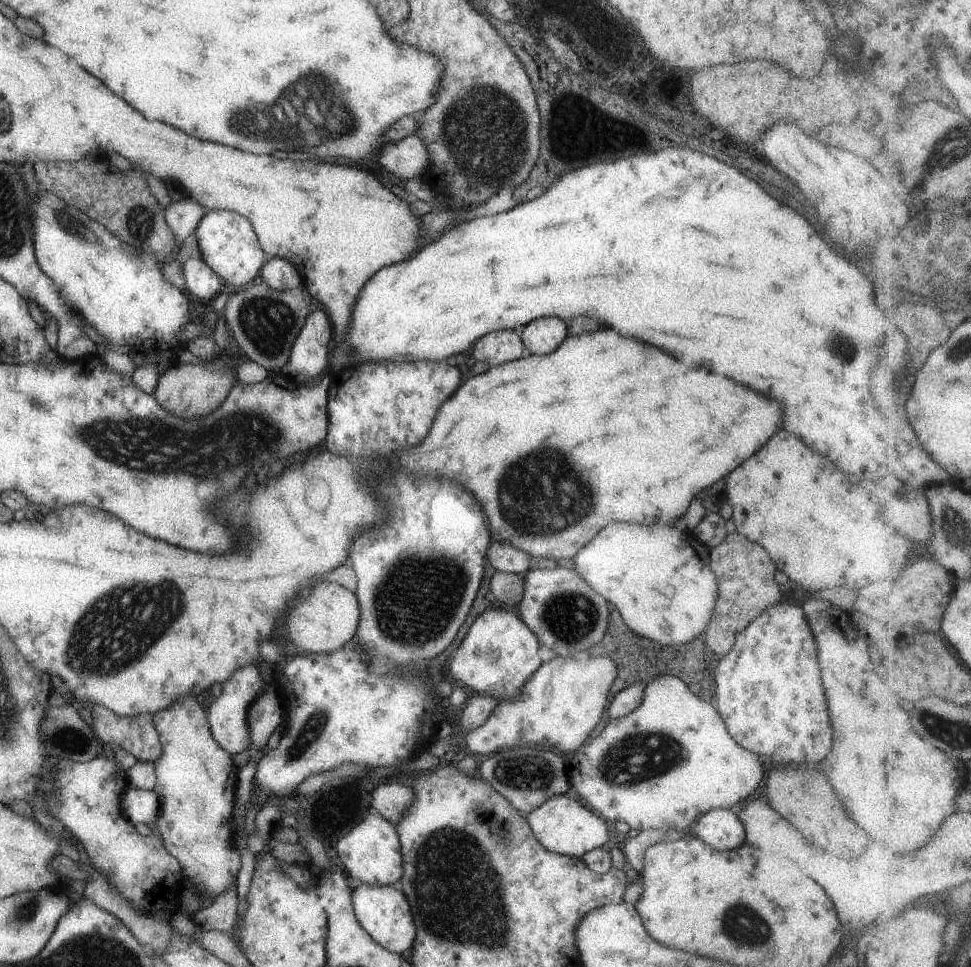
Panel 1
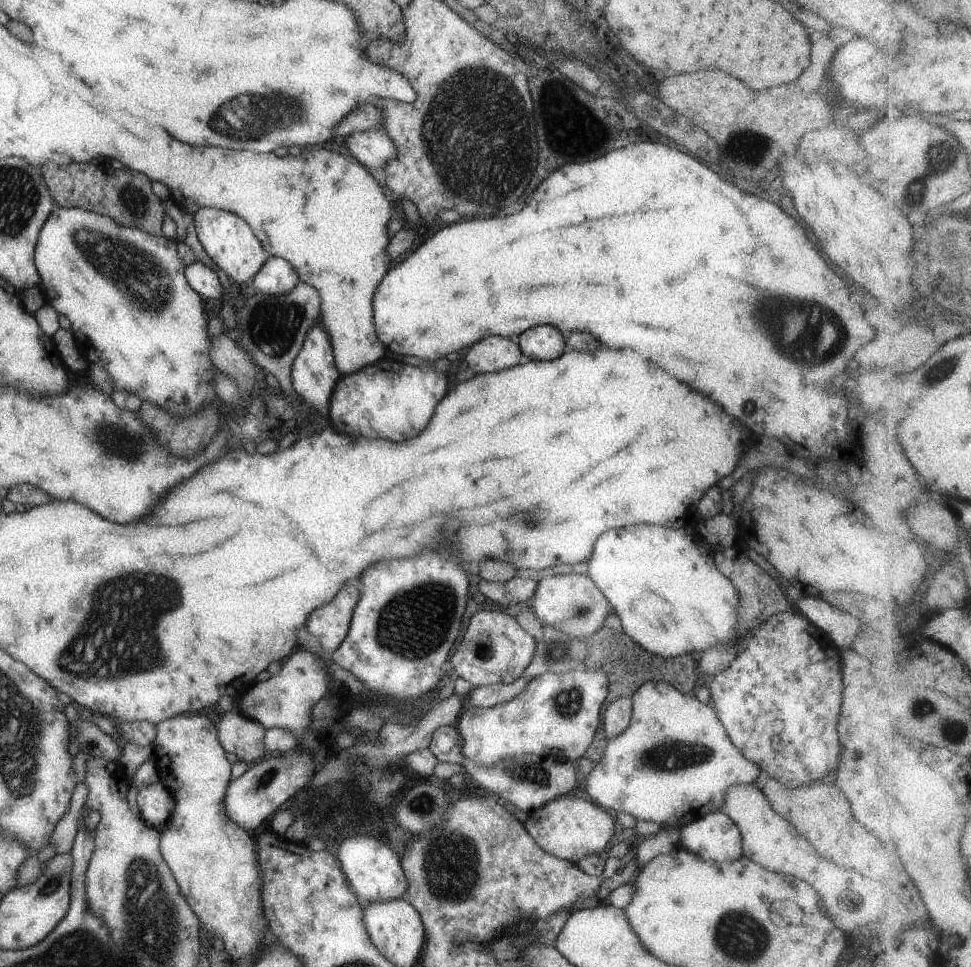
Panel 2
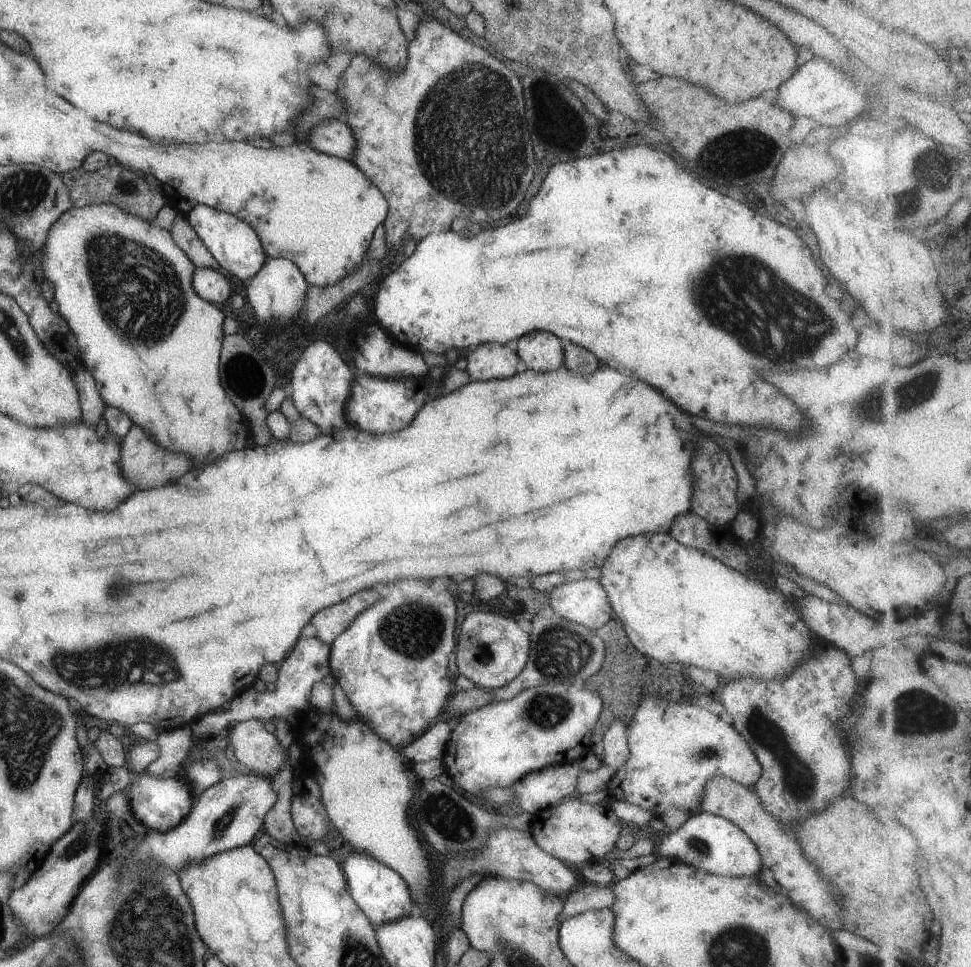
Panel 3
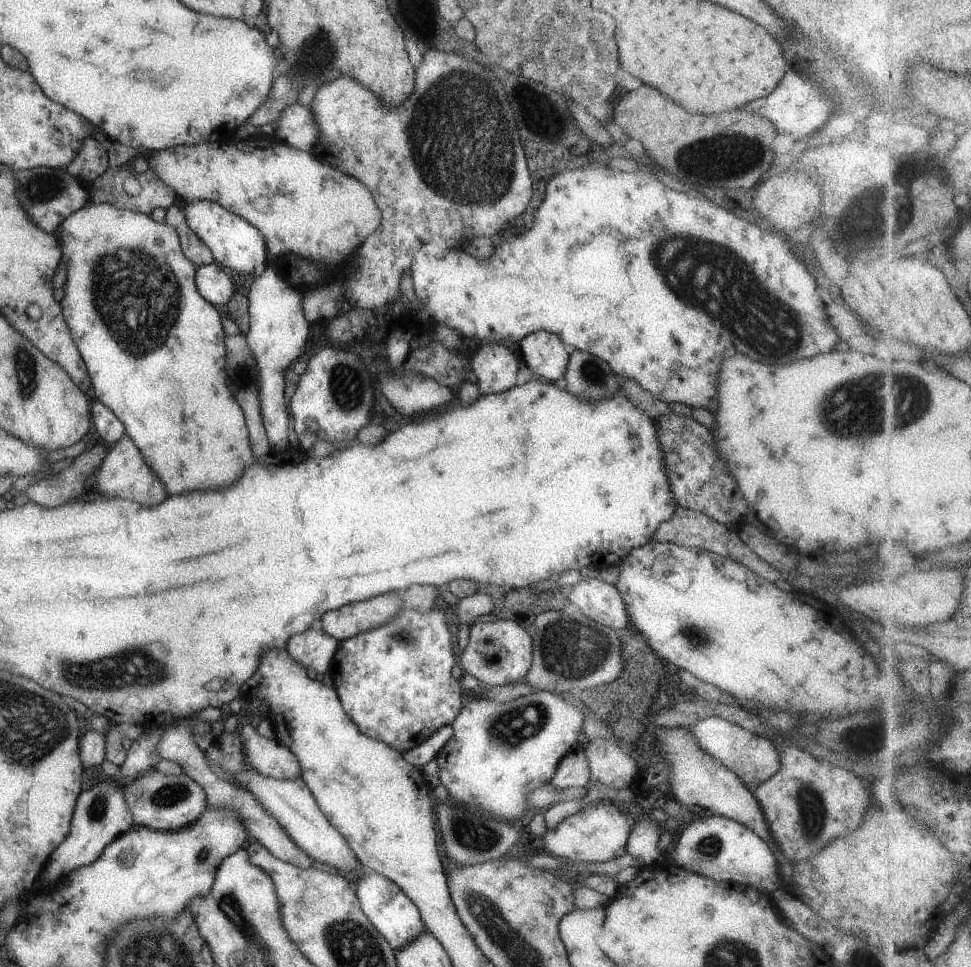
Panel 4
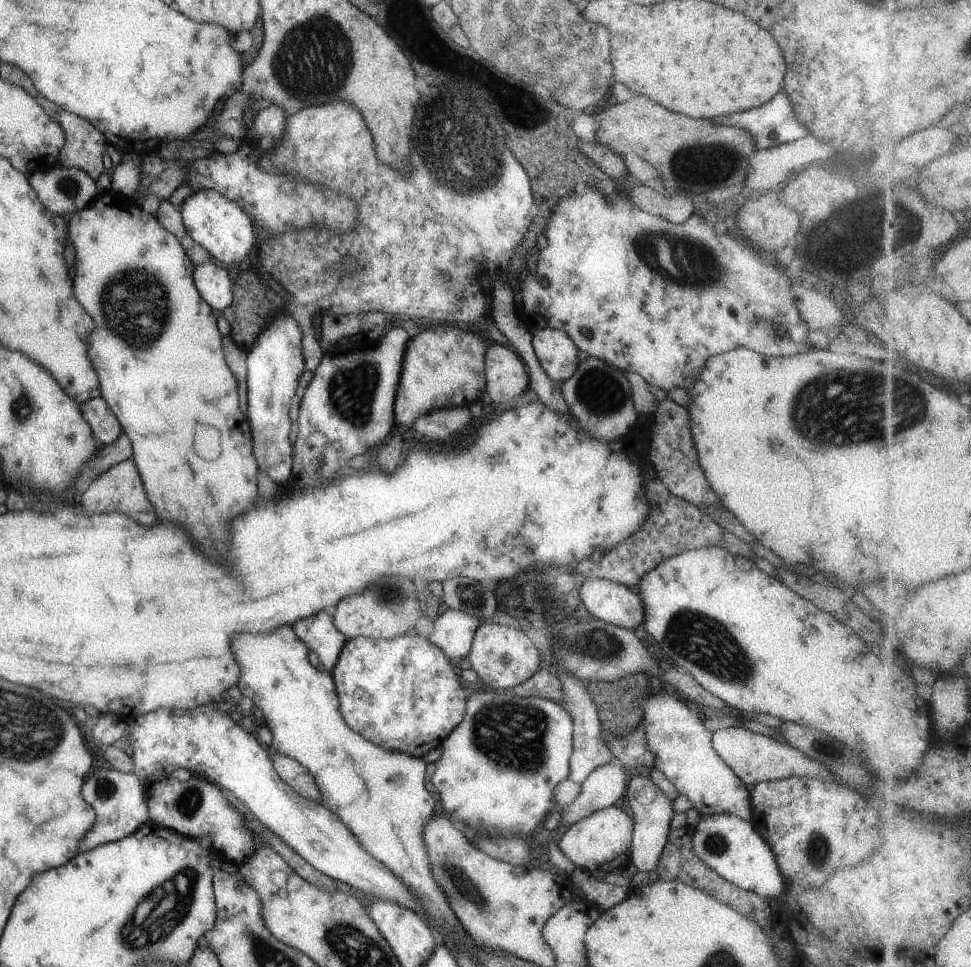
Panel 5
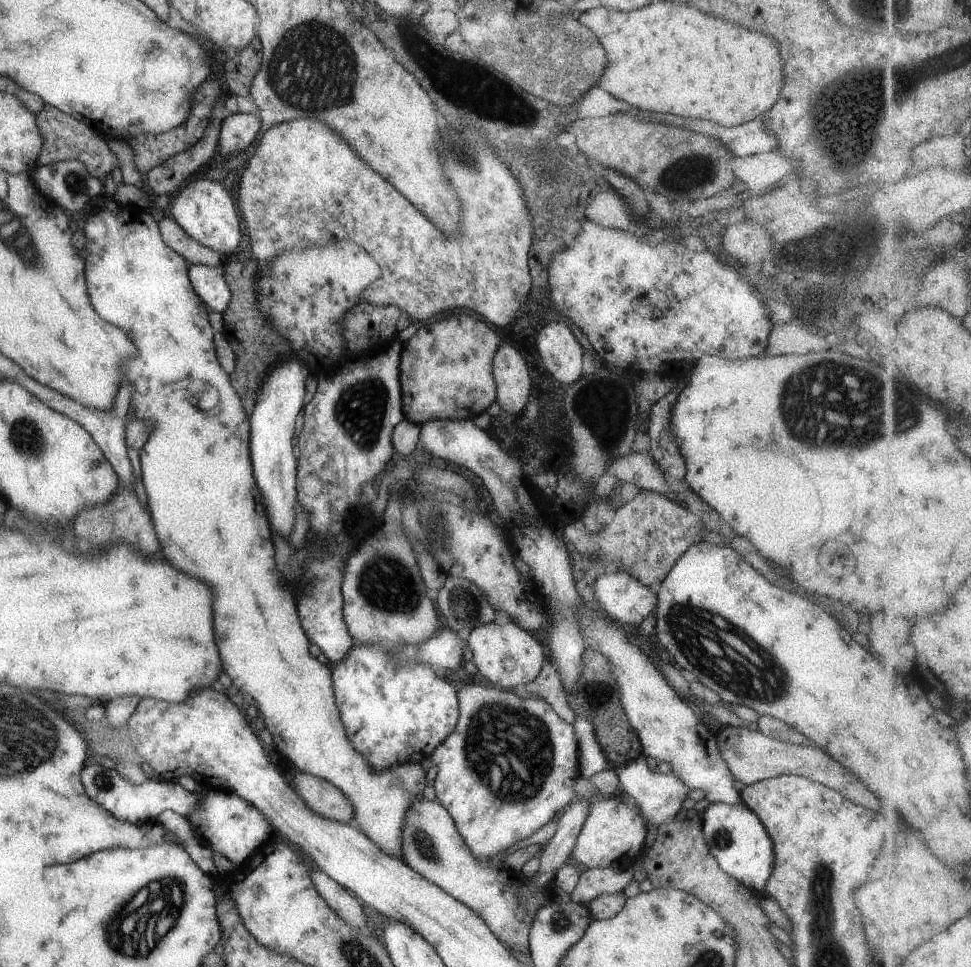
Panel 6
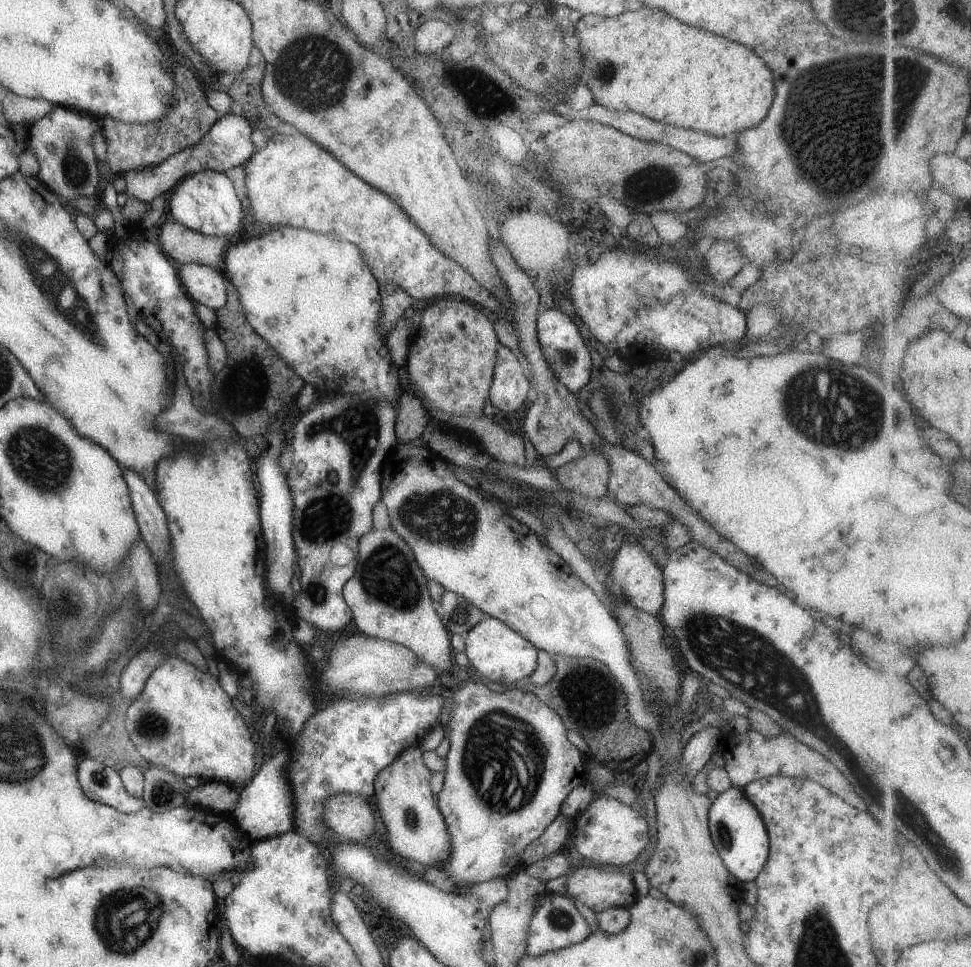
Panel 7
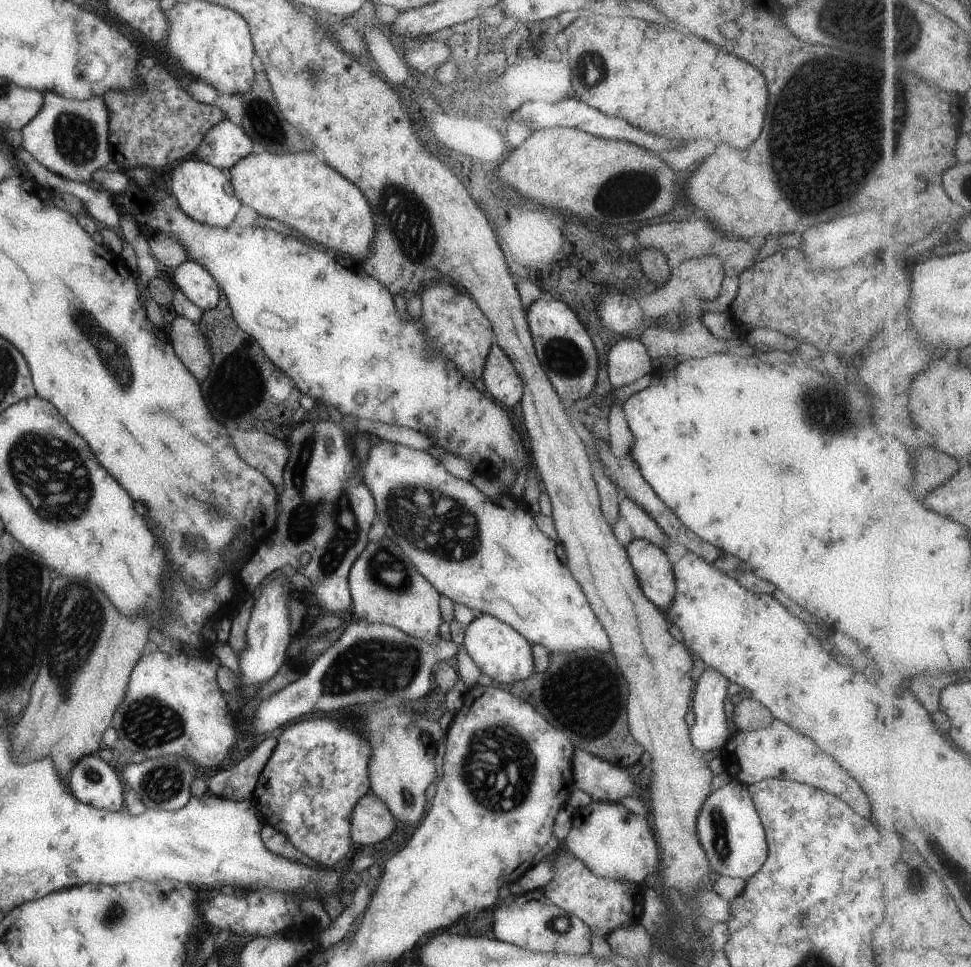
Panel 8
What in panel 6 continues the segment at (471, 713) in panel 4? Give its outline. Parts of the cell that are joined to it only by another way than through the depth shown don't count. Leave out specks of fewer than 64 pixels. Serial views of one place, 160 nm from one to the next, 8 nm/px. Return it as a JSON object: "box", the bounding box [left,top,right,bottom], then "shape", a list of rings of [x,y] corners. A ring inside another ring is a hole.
{"box":[430,683,580,861],"shape":[[[472,683],[457,691],[456,697],[458,717],[455,726],[430,754],[433,766],[437,766],[438,770],[433,781],[435,800],[448,810],[472,856],[478,861],[485,861],[507,850],[518,840],[531,836],[546,822],[554,821],[575,800],[573,785],[580,774],[578,748],[574,728],[559,718],[551,706],[541,699],[522,698],[493,685]],[[507,778],[511,778],[515,786],[505,786]]]}

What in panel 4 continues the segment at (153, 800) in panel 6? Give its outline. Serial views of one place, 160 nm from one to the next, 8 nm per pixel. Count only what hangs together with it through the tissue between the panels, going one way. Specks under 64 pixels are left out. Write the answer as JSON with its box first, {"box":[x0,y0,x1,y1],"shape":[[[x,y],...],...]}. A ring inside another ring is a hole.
{"box":[35,778,133,888],"shape":[[[110,778],[102,779],[94,786],[81,791],[76,798],[72,816],[68,835],[51,853],[51,862],[47,864],[43,874],[39,874],[43,880],[41,884],[35,884],[39,888],[43,884],[53,886],[55,882],[61,882],[63,876],[69,874],[74,868],[93,862],[108,842],[133,827],[132,816],[127,808],[124,792]]]}

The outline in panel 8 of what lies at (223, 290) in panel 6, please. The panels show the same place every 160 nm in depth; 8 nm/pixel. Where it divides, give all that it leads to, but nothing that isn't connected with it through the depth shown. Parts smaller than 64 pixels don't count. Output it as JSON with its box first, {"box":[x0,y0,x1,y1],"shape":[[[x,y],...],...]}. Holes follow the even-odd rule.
{"box":[173,260,221,311],"shape":[[[185,260],[173,270],[173,282],[202,311],[213,308],[221,295],[216,280],[196,262]]]}

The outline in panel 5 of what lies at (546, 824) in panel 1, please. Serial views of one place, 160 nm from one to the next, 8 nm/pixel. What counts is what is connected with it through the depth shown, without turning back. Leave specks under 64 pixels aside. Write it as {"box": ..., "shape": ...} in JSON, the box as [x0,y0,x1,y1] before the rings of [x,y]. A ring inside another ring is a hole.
{"box":[558,805,632,875],"shape":[[[610,805],[579,818],[579,822],[560,830],[558,848],[575,867],[587,869],[598,875],[613,864],[625,862],[630,857],[630,841],[632,838],[632,818],[621,808]]]}

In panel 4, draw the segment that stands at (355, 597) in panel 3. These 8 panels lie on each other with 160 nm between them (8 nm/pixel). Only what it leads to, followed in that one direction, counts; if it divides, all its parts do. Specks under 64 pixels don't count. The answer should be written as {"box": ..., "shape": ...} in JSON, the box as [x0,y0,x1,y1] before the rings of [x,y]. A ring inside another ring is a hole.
{"box":[320,591,399,642],"shape":[[[390,591],[325,612],[320,617],[322,630],[333,640],[342,642],[359,632],[383,626],[399,612],[399,608],[399,596]]]}

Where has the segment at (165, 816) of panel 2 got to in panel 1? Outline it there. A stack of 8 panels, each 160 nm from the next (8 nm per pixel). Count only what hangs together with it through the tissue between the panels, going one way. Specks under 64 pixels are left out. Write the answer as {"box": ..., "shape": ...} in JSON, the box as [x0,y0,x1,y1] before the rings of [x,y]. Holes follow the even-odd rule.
{"box":[119,786,159,826],"shape":[[[125,786],[120,795],[119,808],[121,814],[130,820],[133,826],[152,826],[158,815],[159,803],[155,791]]]}

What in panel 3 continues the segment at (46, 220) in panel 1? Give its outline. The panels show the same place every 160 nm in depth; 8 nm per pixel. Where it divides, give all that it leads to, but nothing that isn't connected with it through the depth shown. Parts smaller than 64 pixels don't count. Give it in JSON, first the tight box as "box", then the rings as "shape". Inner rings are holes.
{"box":[43,203,253,466],"shape":[[[99,203],[92,206],[72,207],[64,214],[61,214],[57,221],[49,228],[43,244],[43,274],[53,285],[53,300],[59,308],[58,314],[65,320],[67,326],[75,336],[75,342],[79,346],[79,358],[84,367],[90,372],[96,381],[95,386],[99,390],[101,401],[108,406],[113,406],[131,418],[132,424],[137,424],[149,434],[149,439],[163,449],[171,453],[183,452],[191,458],[193,466],[201,466],[207,462],[213,462],[221,454],[229,450],[239,450],[239,448],[253,447],[251,428],[248,420],[241,416],[241,412],[229,402],[221,388],[217,364],[219,364],[219,354],[224,338],[222,332],[223,314],[217,306],[199,298],[193,291],[191,278],[194,272],[194,265],[186,258],[186,255],[173,243],[170,232],[161,230],[149,221],[142,220],[134,215],[123,212],[119,208],[108,203]],[[119,314],[125,318],[133,316],[133,334],[127,328],[119,328],[117,320]]]}

